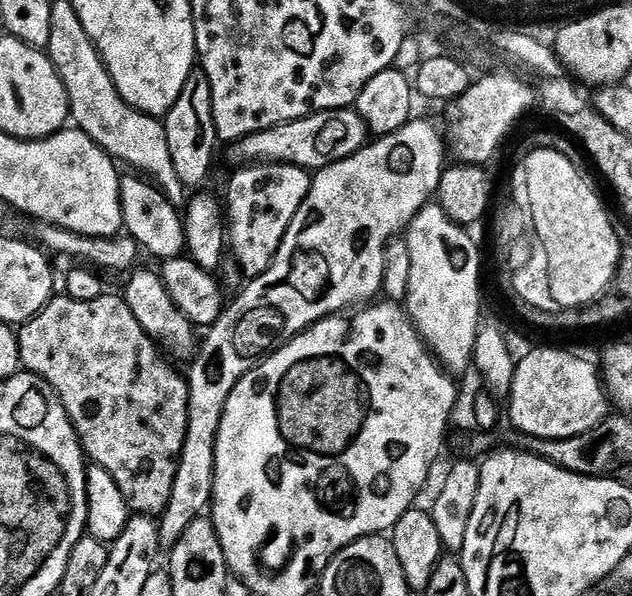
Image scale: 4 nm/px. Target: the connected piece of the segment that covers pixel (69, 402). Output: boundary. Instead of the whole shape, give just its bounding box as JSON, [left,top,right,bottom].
[18,295,188,515]

